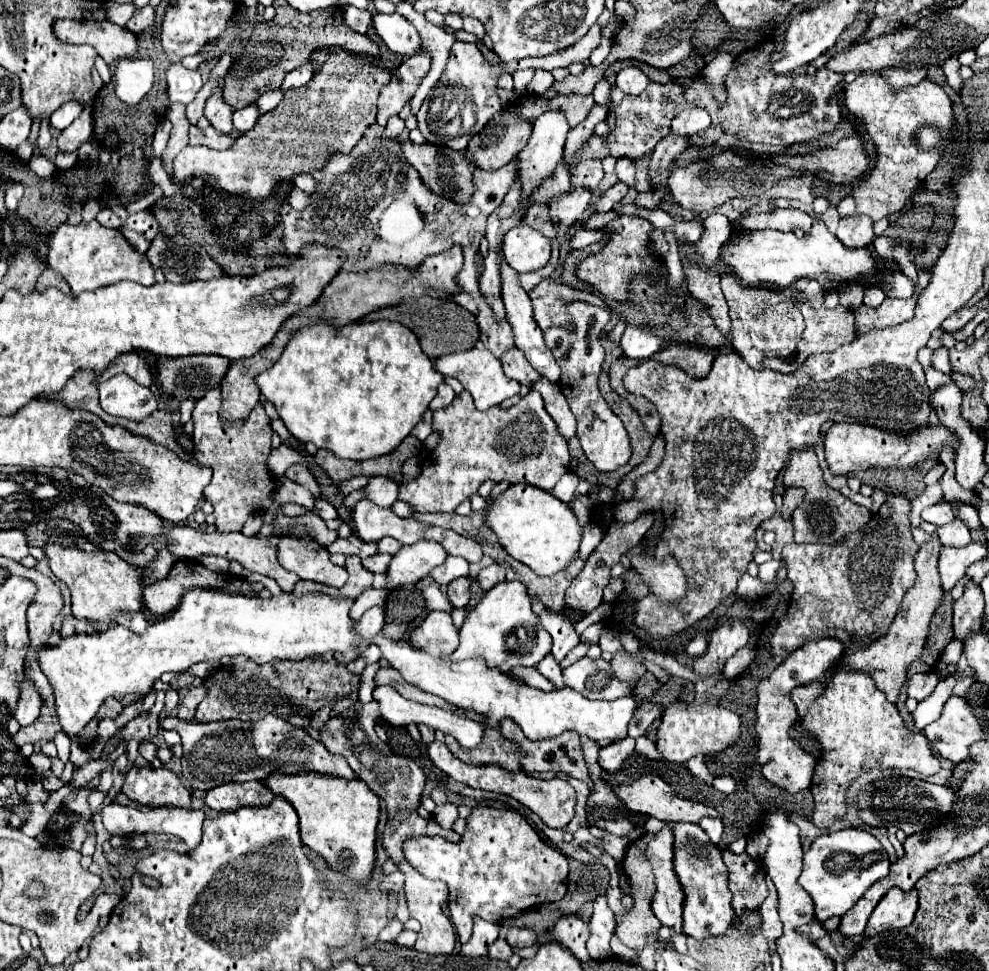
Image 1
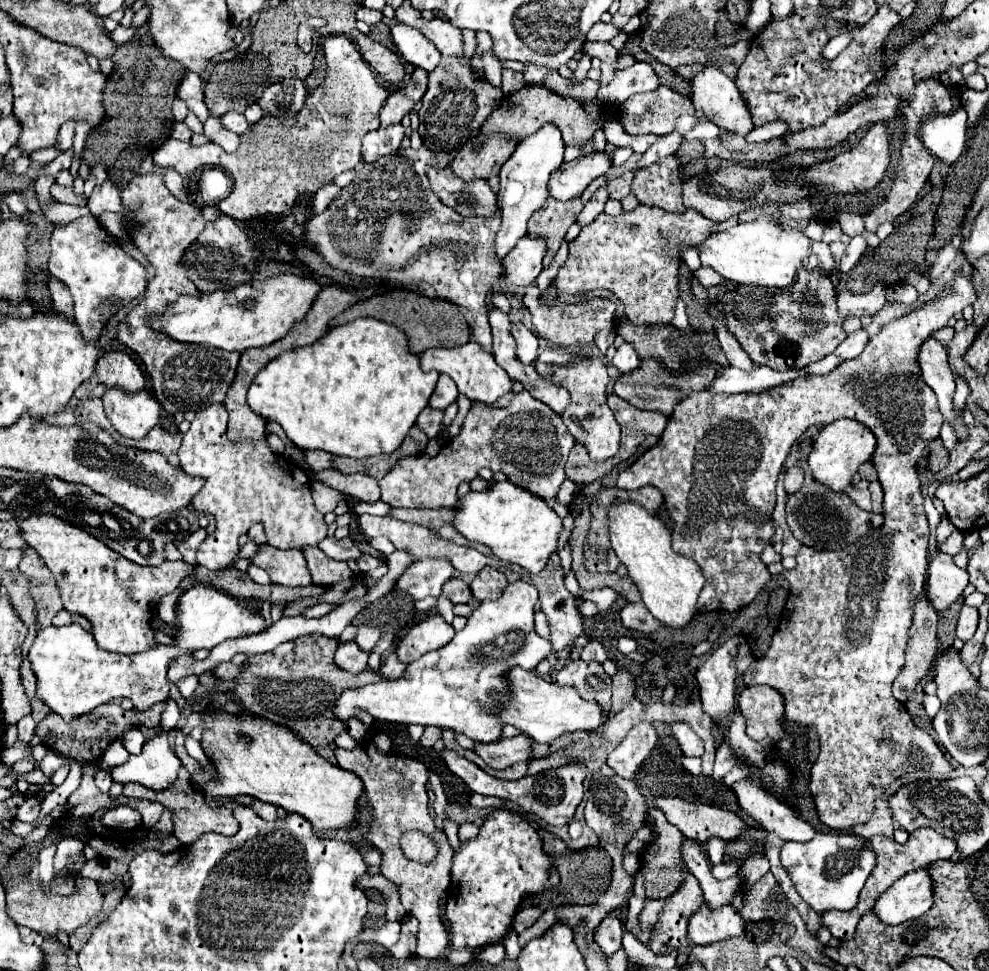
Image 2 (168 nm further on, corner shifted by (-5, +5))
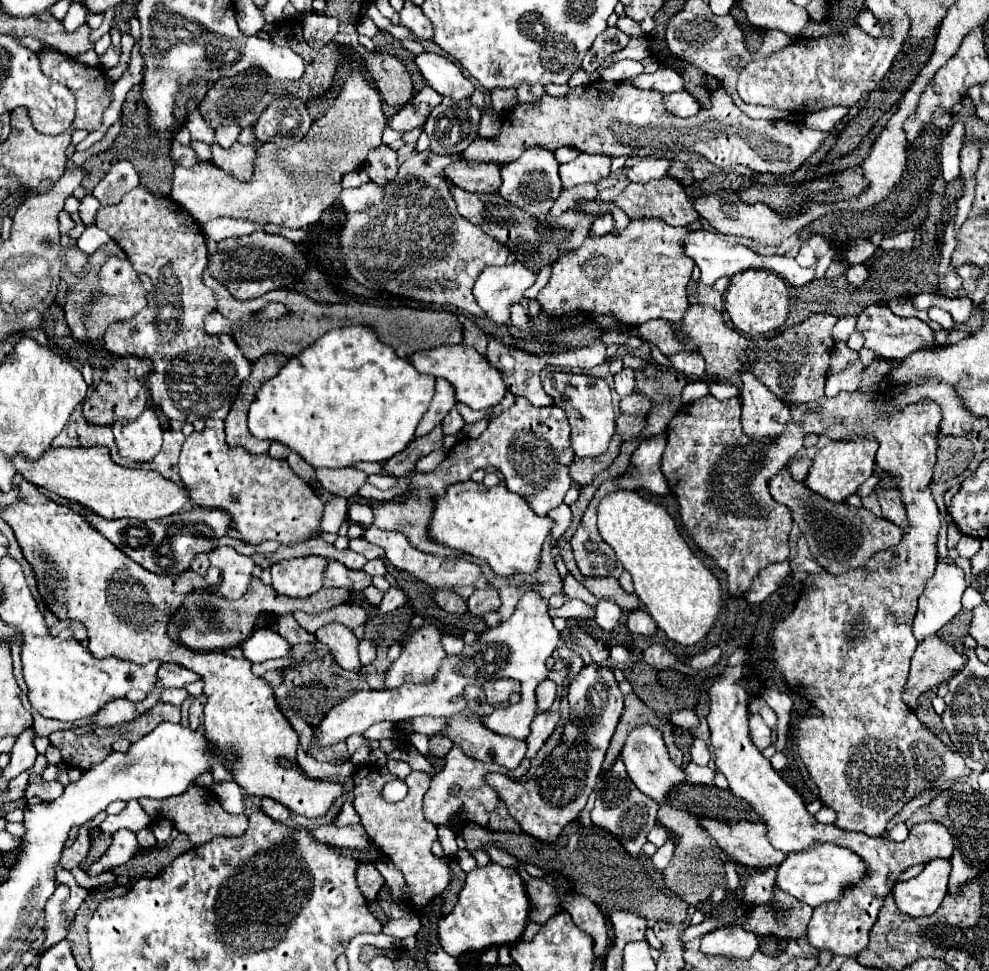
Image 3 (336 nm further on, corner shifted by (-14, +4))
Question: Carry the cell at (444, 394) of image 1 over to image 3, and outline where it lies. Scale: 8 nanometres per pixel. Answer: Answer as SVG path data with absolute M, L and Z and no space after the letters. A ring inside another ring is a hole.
M438 379L436 381L436 393L432 397L432 403L428 407L428 411L424 413L422 421L418 423L418 429L416 429L416 437L418 435L424 435L426 431L434 429L436 425L442 423L442 419L446 417L448 409L456 405L456 399L454 399L454 387L444 381L444 379Z

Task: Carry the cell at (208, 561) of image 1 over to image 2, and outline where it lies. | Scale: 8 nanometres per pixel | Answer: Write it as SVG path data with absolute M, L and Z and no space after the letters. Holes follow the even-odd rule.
M209 404L199 410L179 448L181 468L187 474L203 476L207 480L201 492L193 498L193 508L205 510L217 520L217 530L197 548L197 564L209 570L231 566L239 554L239 536L255 522L263 522L267 542L275 548L301 550L303 546L317 546L327 536L327 524L311 500L305 470L289 468L285 458L273 454L267 436L261 440L231 442L225 434L225 420L227 408L223 404Z

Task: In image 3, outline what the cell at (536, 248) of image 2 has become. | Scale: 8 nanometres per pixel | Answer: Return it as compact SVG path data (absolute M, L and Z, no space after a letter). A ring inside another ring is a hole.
M522 263L486 267L474 283L474 297L486 317L502 327L510 319L510 305L524 301L524 291L532 287L536 273Z

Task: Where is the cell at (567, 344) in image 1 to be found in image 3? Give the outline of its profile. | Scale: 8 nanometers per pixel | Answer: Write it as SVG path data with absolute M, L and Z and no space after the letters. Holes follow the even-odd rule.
M548 373L544 379L544 391L554 399L554 405L562 407L570 423L570 445L576 457L598 457L606 451L614 435L614 409L612 391L604 379L574 373Z

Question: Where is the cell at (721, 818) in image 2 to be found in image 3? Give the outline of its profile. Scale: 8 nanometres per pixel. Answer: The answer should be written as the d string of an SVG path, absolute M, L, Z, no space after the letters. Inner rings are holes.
M702 819L700 823L716 839L718 847L736 863L756 869L770 869L778 867L786 859L782 851L770 845L764 823L720 823L712 819Z

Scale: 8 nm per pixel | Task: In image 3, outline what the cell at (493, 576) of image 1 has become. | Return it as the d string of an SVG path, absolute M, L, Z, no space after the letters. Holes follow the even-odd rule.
M478 585L476 591L468 597L468 611L476 617L482 617L488 611L496 611L500 607L498 591L490 585Z

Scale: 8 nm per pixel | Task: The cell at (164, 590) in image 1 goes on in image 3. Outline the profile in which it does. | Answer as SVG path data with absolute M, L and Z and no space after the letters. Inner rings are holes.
M252 579L250 589L238 599L238 601L226 601L222 597L212 597L208 591L200 593L190 593L186 597L186 605L178 611L180 617L188 615L190 623L188 627L182 627L180 631L180 641L188 645L194 651L216 651L216 649L230 649L236 645L242 645L246 637L250 637L254 629L254 621L260 613L274 613L274 615L284 615L284 613L294 613L294 611L304 611L304 613L320 613L330 607L346 603L350 593L346 589L320 589L318 593L306 597L306 599L294 599L286 597L280 593L274 593L270 585L264 585L260 579Z

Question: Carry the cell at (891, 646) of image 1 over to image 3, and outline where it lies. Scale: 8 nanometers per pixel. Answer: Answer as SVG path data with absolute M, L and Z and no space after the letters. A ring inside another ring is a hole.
M938 635L918 643L916 653L912 657L906 691L904 691L904 703L916 709L918 697L922 693L948 681L964 665L966 665L966 657L958 655L954 647L950 647L948 643L940 641Z

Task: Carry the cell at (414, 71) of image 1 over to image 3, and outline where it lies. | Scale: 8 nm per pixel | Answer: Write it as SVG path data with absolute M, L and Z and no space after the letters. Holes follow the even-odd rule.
M426 85L420 93L416 93L412 97L410 103L406 103L396 115L392 115L388 119L388 125L394 131L412 131L416 127L422 127L426 123L426 117L440 103L442 103L442 97L438 93L434 93L434 89L430 89Z

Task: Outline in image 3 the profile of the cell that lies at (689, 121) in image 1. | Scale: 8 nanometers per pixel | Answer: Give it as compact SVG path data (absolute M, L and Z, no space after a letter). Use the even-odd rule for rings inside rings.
M646 157L640 159L630 171L628 179L632 183L646 183L652 179L662 179L670 167L670 159L656 159L656 157Z

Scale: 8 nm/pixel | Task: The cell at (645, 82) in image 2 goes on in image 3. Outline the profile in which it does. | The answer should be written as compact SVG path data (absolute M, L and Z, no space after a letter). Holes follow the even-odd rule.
M660 65L652 75L642 73L642 75L634 77L632 83L634 83L636 87L640 87L640 89L654 89L654 91L660 91L660 93L664 93L664 95L684 89L684 79L682 79L682 75L680 75L676 69L664 67L664 65Z

